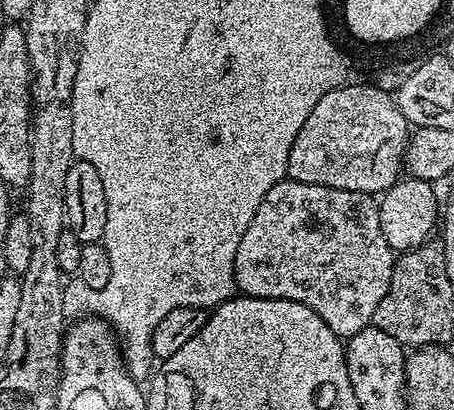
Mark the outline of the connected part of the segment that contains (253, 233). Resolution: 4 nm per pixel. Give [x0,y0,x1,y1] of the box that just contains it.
[235,180,396,340]

